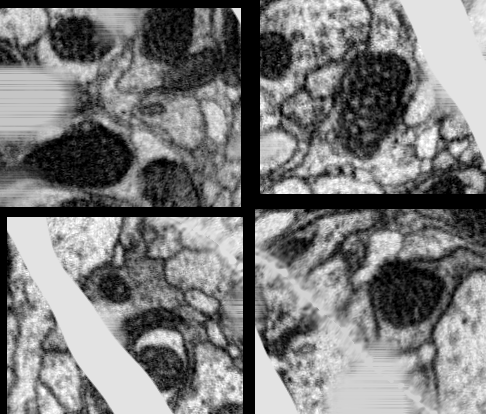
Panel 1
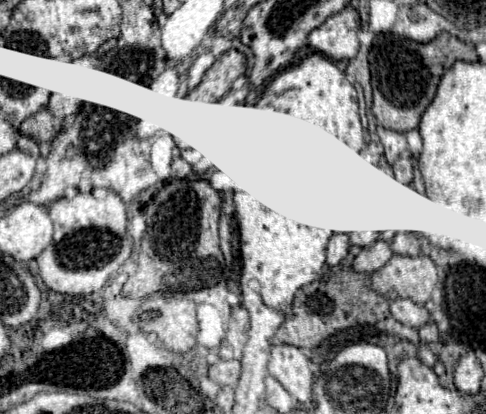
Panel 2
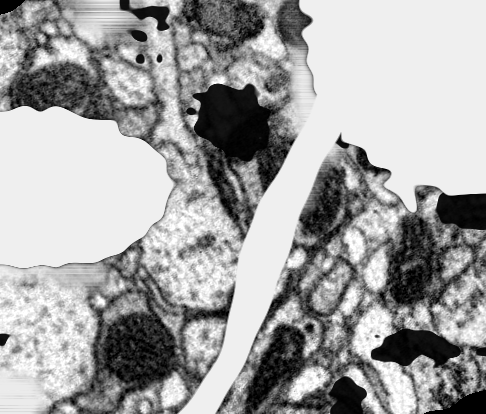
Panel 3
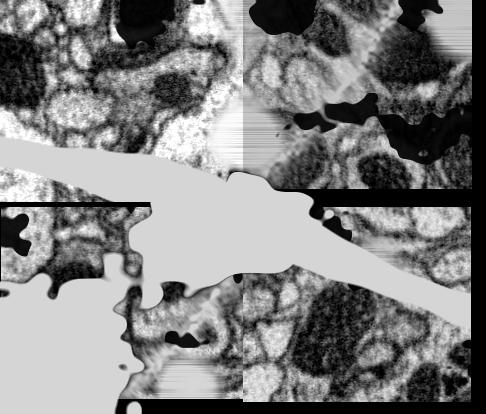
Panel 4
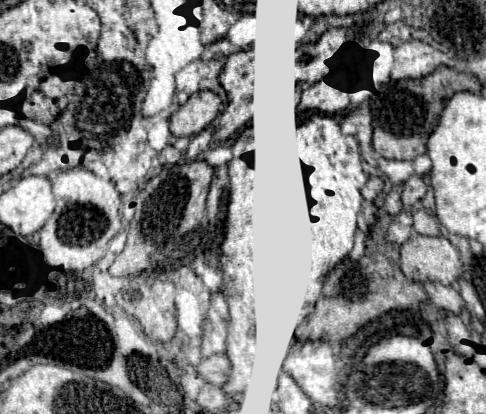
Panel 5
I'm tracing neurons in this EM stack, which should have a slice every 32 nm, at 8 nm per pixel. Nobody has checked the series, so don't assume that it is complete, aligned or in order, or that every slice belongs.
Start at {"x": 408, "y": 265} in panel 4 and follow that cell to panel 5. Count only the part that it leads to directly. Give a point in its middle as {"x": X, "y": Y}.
{"x": 43, "y": 132}

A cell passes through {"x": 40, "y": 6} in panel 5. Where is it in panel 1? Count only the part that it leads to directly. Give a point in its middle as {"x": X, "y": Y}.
{"x": 313, "y": 23}

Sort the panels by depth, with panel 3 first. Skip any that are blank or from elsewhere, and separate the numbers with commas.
3, 2, 1, 5, 4

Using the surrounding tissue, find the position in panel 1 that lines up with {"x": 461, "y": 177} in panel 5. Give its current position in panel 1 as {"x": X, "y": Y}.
{"x": 467, "y": 364}

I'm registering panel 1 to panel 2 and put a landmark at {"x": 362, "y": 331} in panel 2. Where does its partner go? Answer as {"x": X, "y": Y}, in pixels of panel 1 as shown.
{"x": 157, "y": 315}

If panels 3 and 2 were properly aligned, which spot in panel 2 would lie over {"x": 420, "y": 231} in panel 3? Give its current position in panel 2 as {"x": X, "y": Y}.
{"x": 91, "y": 145}

